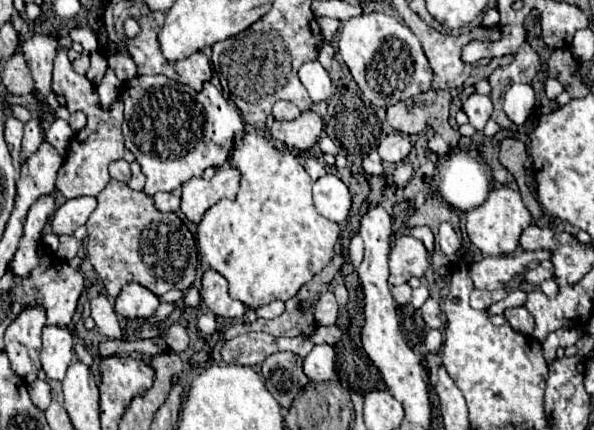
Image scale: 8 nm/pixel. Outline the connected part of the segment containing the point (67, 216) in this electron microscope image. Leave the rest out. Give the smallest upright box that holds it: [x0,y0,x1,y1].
[51,197,95,235]

